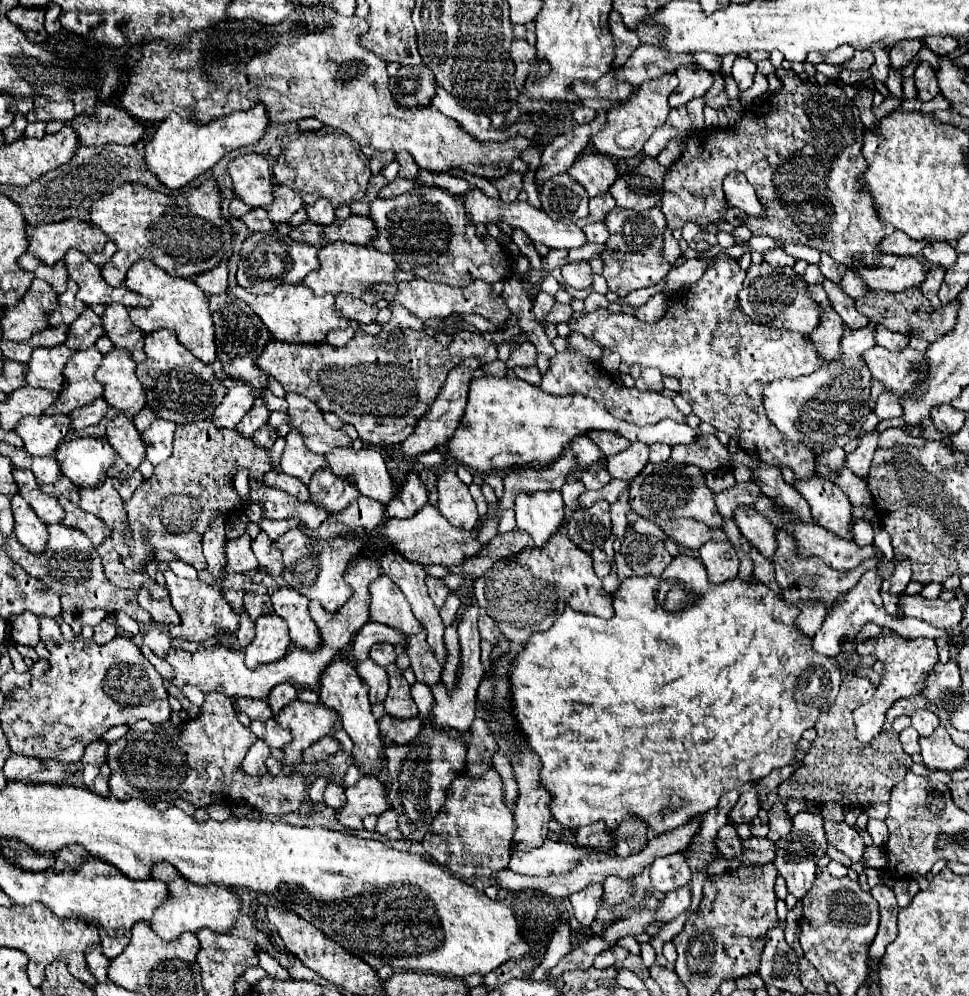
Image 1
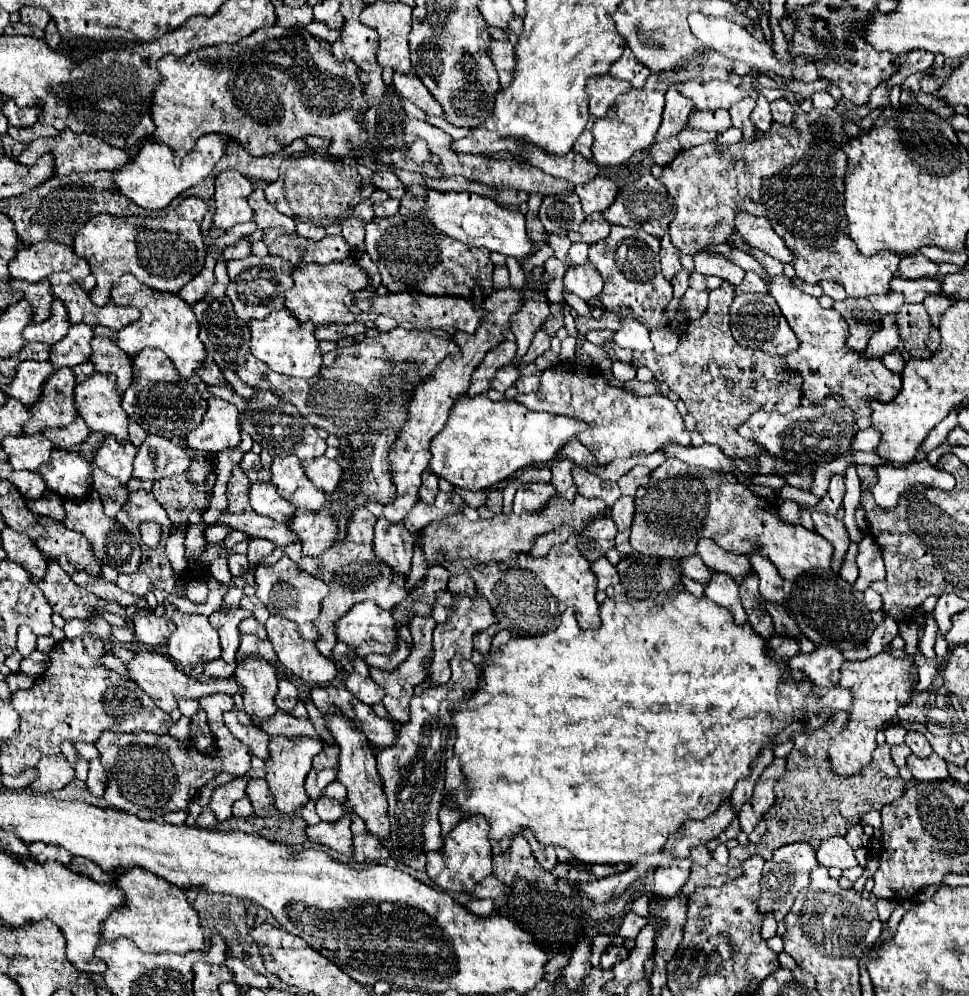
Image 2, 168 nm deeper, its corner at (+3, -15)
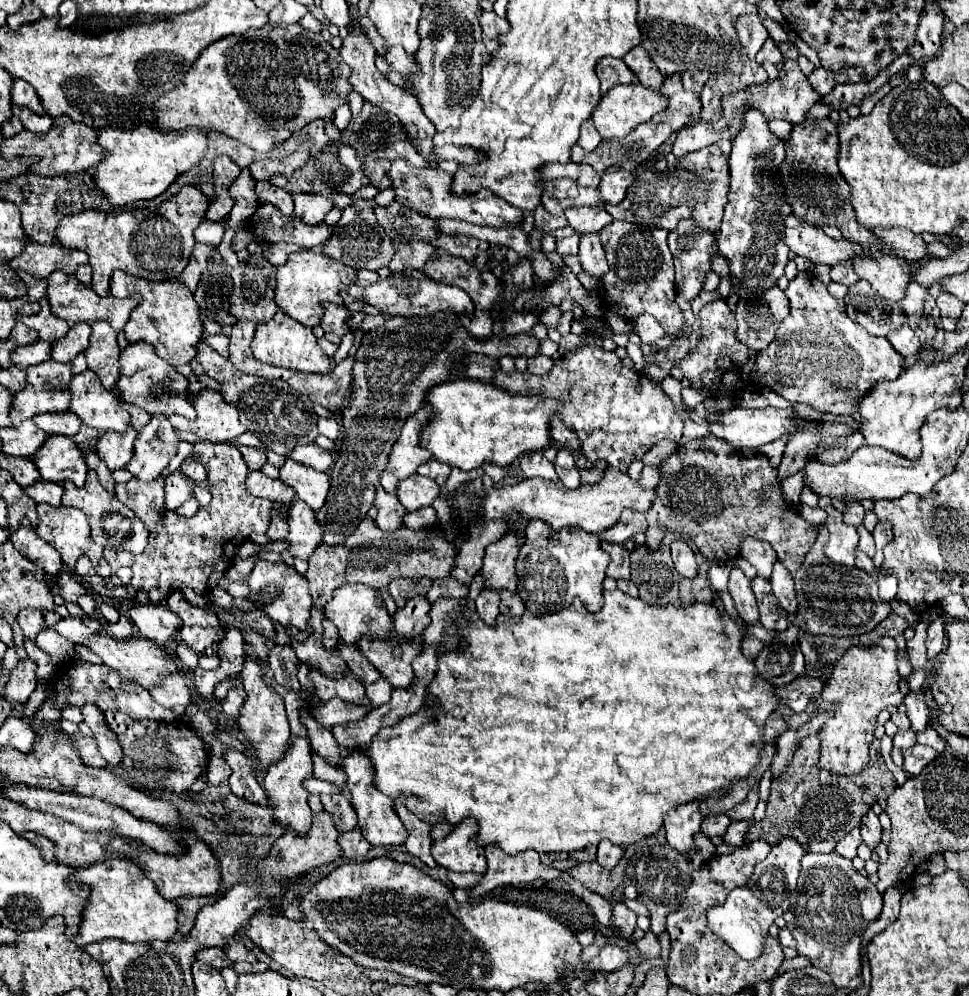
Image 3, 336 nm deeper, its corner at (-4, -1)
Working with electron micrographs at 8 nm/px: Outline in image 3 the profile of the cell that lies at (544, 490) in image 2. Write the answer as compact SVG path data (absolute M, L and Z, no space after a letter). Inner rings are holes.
M540 451L524 455L520 459L520 469L524 477L558 477L554 471L554 463L550 463Z

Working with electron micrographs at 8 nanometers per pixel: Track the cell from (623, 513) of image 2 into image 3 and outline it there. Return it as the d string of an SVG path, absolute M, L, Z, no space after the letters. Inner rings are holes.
M644 467L638 483L644 487L656 487L660 483L660 467Z

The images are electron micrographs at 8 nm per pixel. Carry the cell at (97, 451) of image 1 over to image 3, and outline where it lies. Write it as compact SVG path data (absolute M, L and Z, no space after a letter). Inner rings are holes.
M50 435L40 447L40 453L32 457L36 469L44 481L62 483L66 479L74 481L78 487L84 485L88 467L76 443L64 435Z

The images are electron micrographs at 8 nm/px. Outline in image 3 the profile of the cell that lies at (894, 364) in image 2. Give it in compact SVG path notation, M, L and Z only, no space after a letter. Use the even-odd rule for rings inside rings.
M902 325L900 329L892 331L886 335L886 339L890 341L890 345L894 345L896 353L900 353L902 357L910 357L910 355L916 355L918 349L922 349L922 343L918 341L916 333L908 327L908 325Z

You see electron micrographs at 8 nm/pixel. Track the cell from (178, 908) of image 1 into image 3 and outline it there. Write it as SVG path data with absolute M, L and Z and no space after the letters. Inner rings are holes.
M108 859L86 867L76 867L72 869L68 883L90 887L86 909L82 913L80 933L74 937L78 947L86 947L102 939L122 939L126 943L144 943L154 939L168 941L178 931L178 907L174 901L164 899L156 891L154 883L144 875L144 871L130 859Z

